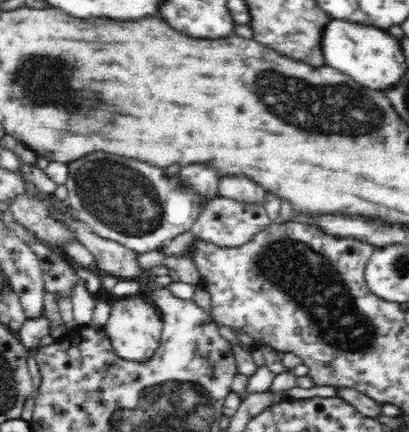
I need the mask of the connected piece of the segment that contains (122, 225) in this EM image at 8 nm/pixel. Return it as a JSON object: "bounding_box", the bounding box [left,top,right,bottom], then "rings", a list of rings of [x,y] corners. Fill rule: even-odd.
{"bounding_box":[64,149,222,253],"rings":[[[104,149],[84,153],[82,157],[68,163],[68,177],[64,184],[68,191],[66,202],[74,208],[78,220],[88,223],[100,237],[122,242],[138,253],[161,249],[166,241],[190,230],[211,199],[222,198],[218,191],[212,197],[201,194],[178,173],[168,173],[166,167],[158,167],[136,157],[116,155]]]}

